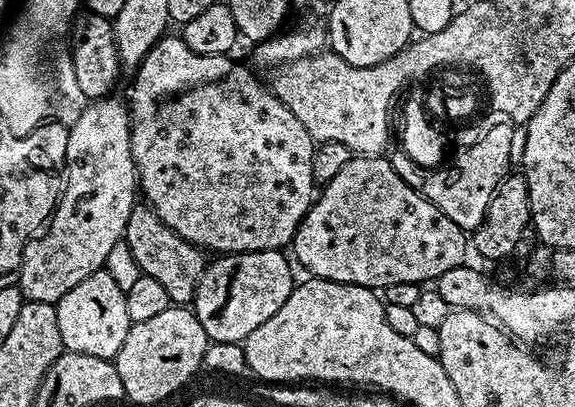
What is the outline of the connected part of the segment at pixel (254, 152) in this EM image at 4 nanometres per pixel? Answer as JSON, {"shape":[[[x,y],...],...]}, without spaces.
{"shape":[[[166,34],[162,36],[161,41],[152,48],[145,56],[145,59],[137,65],[135,69],[137,77],[133,80],[133,100],[131,99],[131,154],[133,160],[137,164],[137,174],[139,177],[139,186],[143,191],[144,199],[149,207],[155,210],[155,214],[161,219],[167,227],[175,230],[175,234],[179,234],[179,238],[183,238],[187,242],[191,242],[197,248],[204,250],[209,254],[232,254],[234,252],[262,252],[263,250],[285,250],[292,245],[293,236],[297,232],[301,219],[307,215],[309,208],[315,199],[315,181],[313,178],[313,150],[315,141],[309,137],[307,130],[303,130],[303,122],[299,122],[299,118],[295,118],[295,114],[291,114],[291,110],[287,110],[287,106],[283,106],[283,102],[279,102],[279,98],[274,96],[272,91],[264,83],[257,81],[257,76],[249,68],[244,68],[241,64],[236,64],[233,58],[229,56],[208,56],[207,54],[195,54],[195,50],[191,50],[181,40],[180,35]]]}

